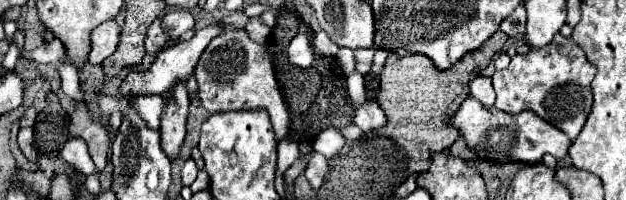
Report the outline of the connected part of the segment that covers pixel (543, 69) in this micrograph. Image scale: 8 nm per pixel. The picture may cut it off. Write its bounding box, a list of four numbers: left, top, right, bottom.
[491,33,597,139]

